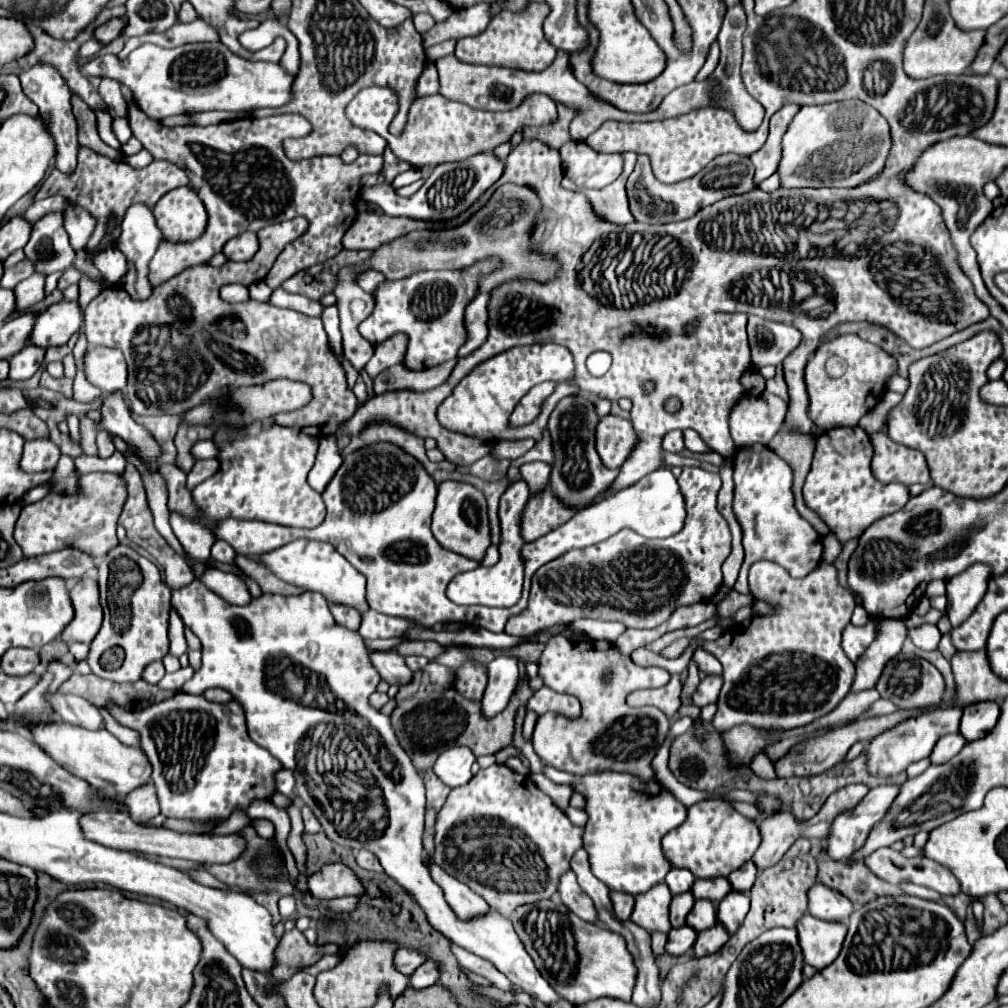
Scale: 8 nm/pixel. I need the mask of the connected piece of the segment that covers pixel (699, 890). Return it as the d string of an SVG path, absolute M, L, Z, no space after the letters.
M717 878L717 880L695 880L693 888L693 898L695 900L713 900L713 902L721 902L729 892L731 892L731 884L727 878Z

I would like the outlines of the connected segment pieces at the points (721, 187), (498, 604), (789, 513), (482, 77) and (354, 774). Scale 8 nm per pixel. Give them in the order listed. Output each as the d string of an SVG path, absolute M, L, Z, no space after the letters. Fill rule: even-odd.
M637 154L635 170L627 182L629 208L639 222L647 222L647 224L667 224L667 222L687 220L689 216L695 216L701 208L705 208L709 204L715 204L723 198L729 198L735 194L745 194L745 192L753 190L753 172L755 172L755 168L753 168L749 156L721 154L715 160L711 160L709 172L699 172L685 182L665 184L653 176L649 156Z
M525 480L511 482L507 492L499 502L499 520L501 520L501 542L499 542L499 562L491 568L475 568L469 572L457 574L447 586L447 598L455 604L483 604L493 608L509 608L507 604L517 604L523 590L525 566L521 560L521 548L525 540L521 536L521 512L525 510L525 500L529 500L529 488Z
M761 444L737 448L733 456L733 482L733 514L741 524L745 548L745 562L741 566L733 590L749 594L747 572L749 566L757 560L773 560L781 564L793 578L807 576L821 560L821 540L813 526L807 520L803 520L793 506L793 478L787 462L781 460L781 456L777 456L771 448Z
M557 50L557 56L553 64L549 64L541 72L525 72L525 70L509 70L509 68L485 68L485 66L473 66L457 60L455 56L443 56L441 60L435 60L437 72L439 72L439 94L447 100L457 100L463 104L469 104L473 108L483 110L513 110L525 102L529 94L547 94L551 100L561 102L575 110L575 118L571 122L571 138L573 140L585 140L589 134L593 134L603 122L617 120L617 122L655 122L655 120L667 120L681 116L681 86L675 88L671 94L663 98L659 108L645 112L645 114L629 114L625 110L619 110L617 106L597 100L581 82L575 80L571 68L567 66L569 54Z
M193 580L191 584L183 588L171 590L171 606L177 610L183 624L191 628L191 632L203 644L201 670L195 672L195 676L183 686L183 692L203 694L207 688L225 688L227 692L231 692L233 698L241 702L251 740L259 744L261 748L267 748L285 768L291 768L295 772L297 796L313 810L313 814L321 822L321 828L325 830L329 840L333 840L339 846L351 848L351 850L365 848L373 852L381 860L381 866L385 868L387 876L395 878L415 898L415 902L425 910L427 920L429 924L433 924L435 930L451 938L457 946L481 958L491 960L513 984L535 994L541 1002L545 1004L559 1002L561 998L557 996L557 992L553 992L549 982L535 968L533 958L523 950L523 944L519 936L515 934L509 918L503 918L497 912L491 912L487 916L481 916L469 922L461 922L453 914L453 910L447 906L441 888L431 880L429 870L423 864L423 844L421 844L423 816L425 816L423 778L417 774L409 756L397 744L397 736L389 724L389 716L383 716L379 710L369 706L369 696L375 692L375 686L379 684L381 678L377 676L377 670L371 666L371 660L367 658L369 652L359 632L339 626L329 612L329 604L317 592L303 592L297 596L263 594L261 598L251 600L251 604L247 606L235 606L235 604L225 602L221 596L217 596L209 588L205 588L199 580ZM269 662L297 662L299 666L307 668L311 674L321 676L323 690L325 688L329 690L329 692L323 692L323 700L327 700L331 710L317 708L317 706L305 706L299 700L293 700L283 690L279 690L271 682L271 678L275 676L271 676L267 668ZM303 742L305 742L305 750L309 752L307 768L305 768Z

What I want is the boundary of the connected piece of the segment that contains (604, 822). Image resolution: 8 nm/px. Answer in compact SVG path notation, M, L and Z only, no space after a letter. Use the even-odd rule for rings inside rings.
M543 762L543 774L557 784L571 784L577 792L585 794L589 822L583 834L583 848L589 854L591 872L613 892L625 892L631 896L643 894L655 884L665 880L671 864L661 852L661 838L677 828L687 808L659 782L641 782L635 776L619 772L599 772L587 776L573 776Z

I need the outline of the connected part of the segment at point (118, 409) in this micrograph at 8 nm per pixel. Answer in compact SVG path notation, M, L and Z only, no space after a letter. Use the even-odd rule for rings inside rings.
M113 392L113 394L109 394L103 400L99 426L101 426L101 430L111 432L111 434L117 434L125 442L137 446L139 448L139 454L147 462L151 462L155 456L161 454L159 452L159 446L153 440L153 436L131 418L131 410L127 406L127 400L125 400L123 392Z

